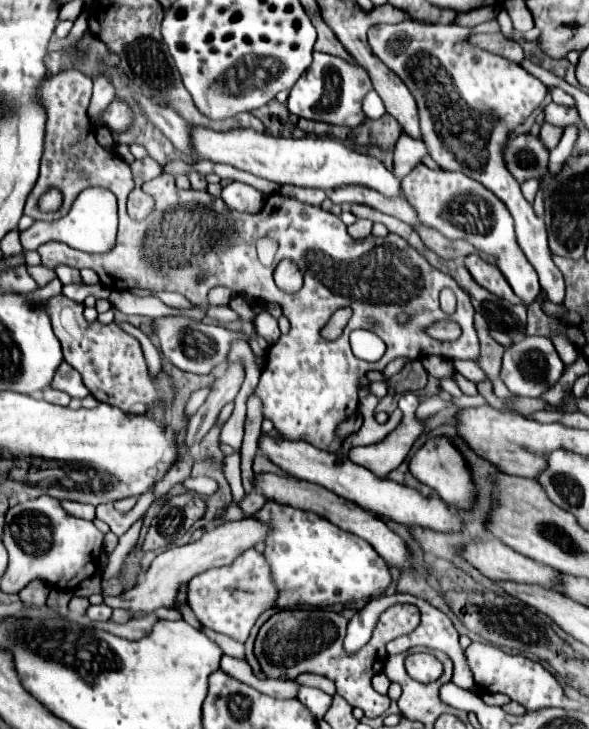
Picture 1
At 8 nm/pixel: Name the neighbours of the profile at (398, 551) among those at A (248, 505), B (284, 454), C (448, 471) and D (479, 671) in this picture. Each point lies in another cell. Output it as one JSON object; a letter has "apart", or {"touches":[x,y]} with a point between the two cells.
{"A":{"touches":[260,493]},"B":{"touches":[338,495]},"C":"apart","D":"apart"}

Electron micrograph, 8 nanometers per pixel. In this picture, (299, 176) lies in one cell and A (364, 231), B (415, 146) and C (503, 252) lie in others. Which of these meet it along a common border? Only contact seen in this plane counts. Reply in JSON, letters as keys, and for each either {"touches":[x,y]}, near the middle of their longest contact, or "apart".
{"A":"apart","B":{"touches":[395,175]},"C":{"touches":[400,188]}}

